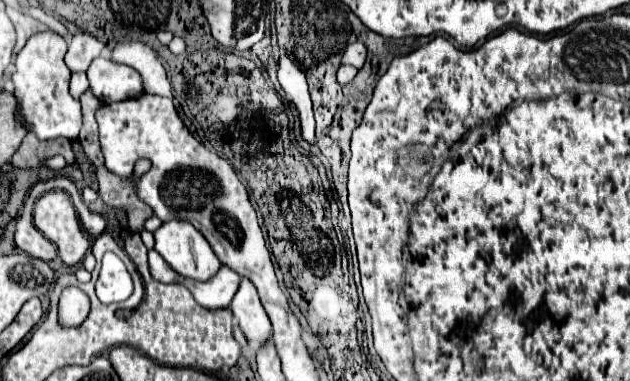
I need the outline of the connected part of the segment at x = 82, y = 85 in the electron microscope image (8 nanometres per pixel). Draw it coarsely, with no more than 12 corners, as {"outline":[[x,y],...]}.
{"outline":[[84,71],[72,73],[70,93],[78,99],[88,89]]}

